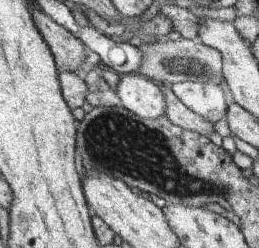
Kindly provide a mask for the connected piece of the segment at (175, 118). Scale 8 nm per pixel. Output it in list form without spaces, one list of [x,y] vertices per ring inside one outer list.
[[[160,84],[159,87],[164,95],[166,103],[165,117],[169,118],[171,123],[182,127],[183,129],[205,134],[209,137],[209,133],[213,132],[213,124],[204,117],[191,111],[183,102],[173,93],[169,85]]]

